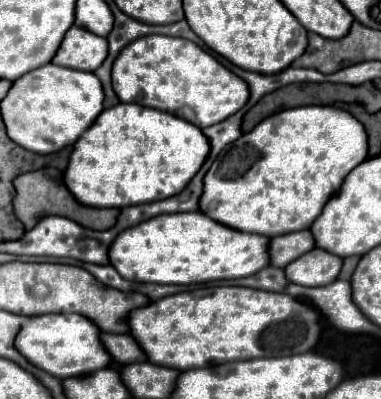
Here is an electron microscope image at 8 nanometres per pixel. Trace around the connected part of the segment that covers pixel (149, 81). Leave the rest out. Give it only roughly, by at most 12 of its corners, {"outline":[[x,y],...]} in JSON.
{"outline":[[142,36],[114,60],[122,102],[198,128],[248,86],[190,40]]}

